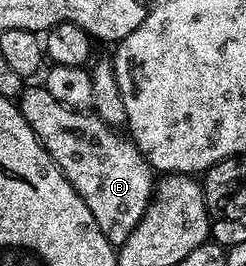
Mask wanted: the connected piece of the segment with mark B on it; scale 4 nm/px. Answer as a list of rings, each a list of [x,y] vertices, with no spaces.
[[[43,86],[22,87],[19,107],[27,126],[31,126],[55,166],[59,166],[59,170],[65,175],[67,182],[71,182],[79,198],[87,202],[87,210],[91,210],[95,222],[99,222],[99,230],[103,230],[107,242],[114,246],[124,244],[131,230],[139,226],[150,200],[153,199],[155,170],[146,162],[145,155],[138,150],[128,135],[120,136],[121,132],[116,127],[101,121],[92,111],[68,108],[63,106],[63,102],[55,102],[55,98],[51,98],[51,94],[47,94]]]

